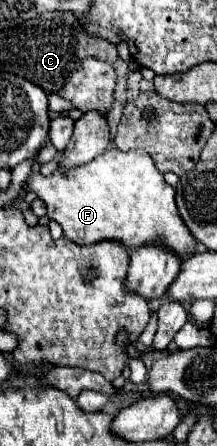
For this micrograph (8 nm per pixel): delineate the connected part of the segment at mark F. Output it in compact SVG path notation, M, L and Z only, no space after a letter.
M107 149L91 163L73 167L61 175L55 171L51 177L31 173L27 191L35 191L47 205L49 219L63 227L63 233L77 245L93 245L101 241L117 241L125 247L163 245L169 247L181 261L195 255L197 239L181 221L175 205L175 189L165 183L163 175L153 165L145 151L119 151Z

